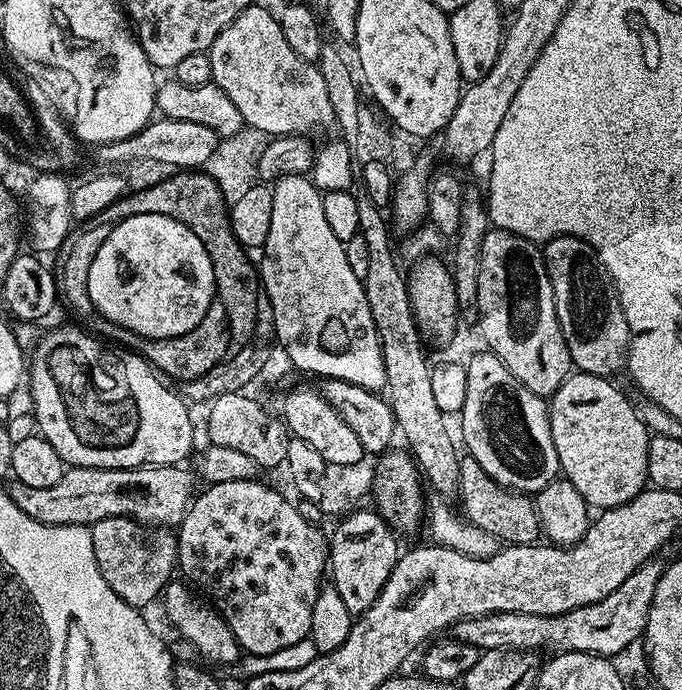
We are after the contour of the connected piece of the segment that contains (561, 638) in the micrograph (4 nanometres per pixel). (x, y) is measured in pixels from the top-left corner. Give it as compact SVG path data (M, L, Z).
M660 558L647 560L618 590L606 594L593 604L578 606L569 612L553 616L522 614L521 612L495 612L485 616L466 618L452 625L450 632L464 644L472 644L483 651L511 648L525 653L535 653L540 648L549 648L549 653L589 652L595 656L616 658L632 643L639 641L650 618L650 606L654 602L654 590L662 578L666 564Z

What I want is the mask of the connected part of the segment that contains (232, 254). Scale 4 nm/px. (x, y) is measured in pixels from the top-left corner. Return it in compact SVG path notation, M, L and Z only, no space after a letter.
M176 170L165 180L156 180L149 188L140 188L137 192L129 191L115 200L109 208L102 210L101 221L119 222L138 214L162 214L185 224L206 246L210 262L214 266L216 283L216 300L222 306L224 317L228 320L228 338L233 349L246 346L256 334L258 302L262 299L260 274L254 260L251 260L249 249L243 248L234 238L230 226L229 201L214 178L203 170Z

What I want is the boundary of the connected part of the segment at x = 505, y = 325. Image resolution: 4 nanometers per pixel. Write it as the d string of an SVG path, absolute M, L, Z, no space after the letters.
M493 227L482 238L475 305L487 351L496 355L526 390L545 398L556 393L574 365L558 322L543 251L531 240Z

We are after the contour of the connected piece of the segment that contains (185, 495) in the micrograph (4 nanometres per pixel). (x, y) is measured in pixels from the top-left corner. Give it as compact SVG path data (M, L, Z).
M158 464L142 468L73 468L69 467L61 478L52 486L33 487L15 478L9 479L6 485L8 497L22 510L22 514L30 514L34 522L53 524L92 524L107 516L126 516L141 525L145 524L172 524L179 525L180 519L188 511L189 504L194 499L192 492L193 473L187 472L187 467L175 464Z

